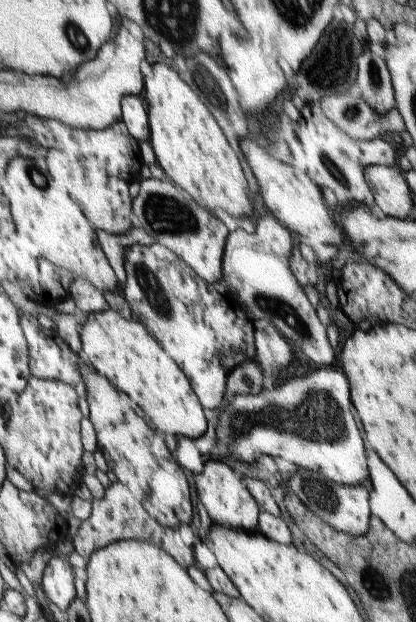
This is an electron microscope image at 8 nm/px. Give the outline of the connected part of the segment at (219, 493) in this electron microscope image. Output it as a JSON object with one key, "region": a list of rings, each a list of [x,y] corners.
{"region":[[[211,457],[206,460],[204,472],[197,475],[198,494],[208,510],[212,524],[258,532],[258,516],[260,508],[252,494],[242,484],[242,473],[234,472],[224,462],[212,462]]]}

